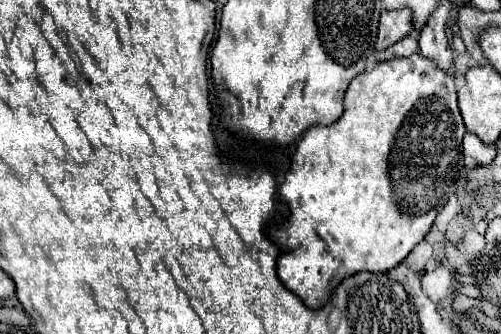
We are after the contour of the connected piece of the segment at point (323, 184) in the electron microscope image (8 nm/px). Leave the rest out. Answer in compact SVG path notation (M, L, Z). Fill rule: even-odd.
M417 53L417 55L407 57L405 61L391 59L391 61L377 63L375 69L359 73L357 77L353 77L353 81L349 83L349 89L345 93L345 111L343 111L343 115L327 127L325 125L311 125L303 133L303 137L297 145L297 151L291 159L291 167L285 175L285 181L279 187L281 199L289 205L289 217L283 225L273 227L269 231L269 237L281 249L281 255L277 259L277 275L283 281L283 285L289 291L297 293L305 301L307 307L317 309L317 307L323 307L329 301L331 291L339 285L339 281L343 281L345 275L353 275L353 273L359 273L359 271L389 271L391 267L399 265L413 251L413 247L429 233L439 209L443 209L443 205L455 195L455 191L459 187L459 179L463 175L463 147L461 147L463 135L465 135L465 125L463 125L459 107L457 107L457 91L455 91L453 75L439 69L435 65L435 61L431 61L431 59ZM429 179L433 181L433 187L437 191L429 191Z

